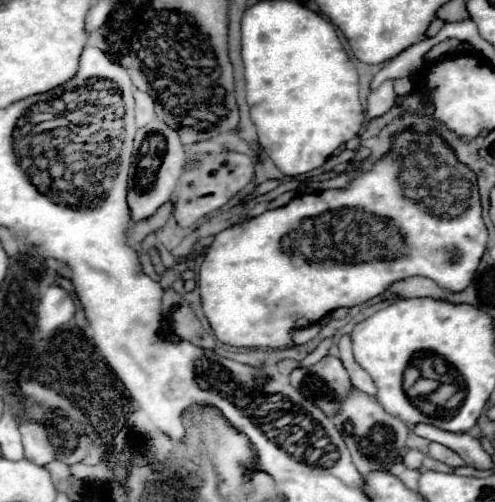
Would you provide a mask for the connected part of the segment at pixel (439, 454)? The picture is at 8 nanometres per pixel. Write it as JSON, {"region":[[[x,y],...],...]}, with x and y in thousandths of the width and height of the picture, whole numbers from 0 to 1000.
{"region":[[[871,880],[863,900],[867,900],[871,912],[879,912],[879,916],[887,916],[887,920],[899,920],[899,924],[907,924],[907,928],[939,928],[939,920],[931,916],[931,908],[923,908],[911,892],[903,892],[903,888],[895,888],[895,884]]]}

